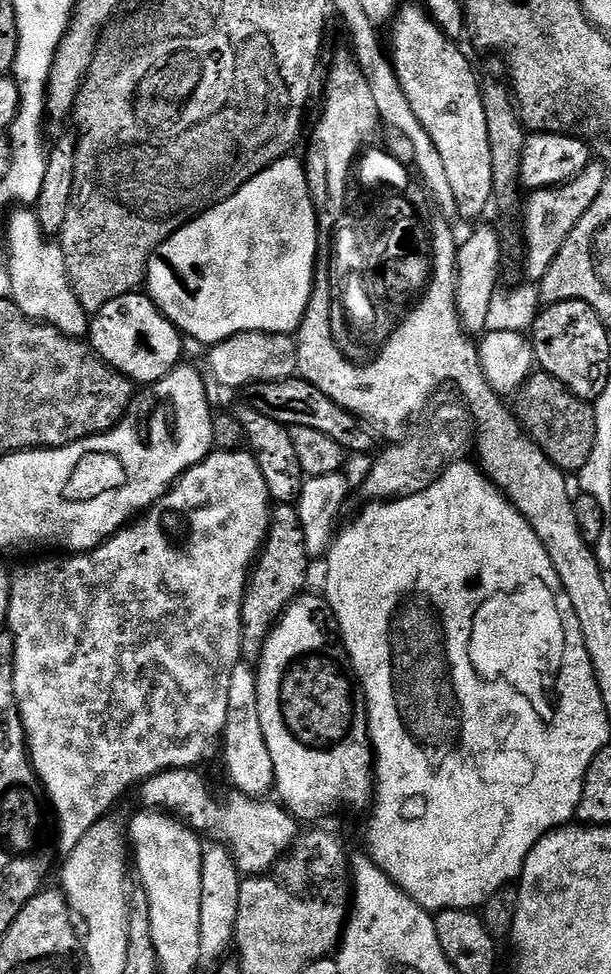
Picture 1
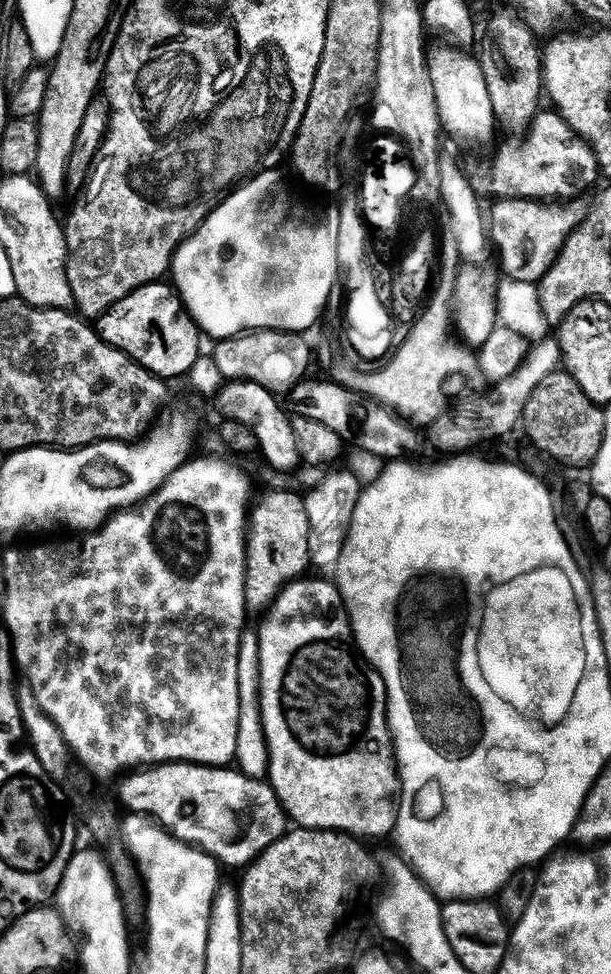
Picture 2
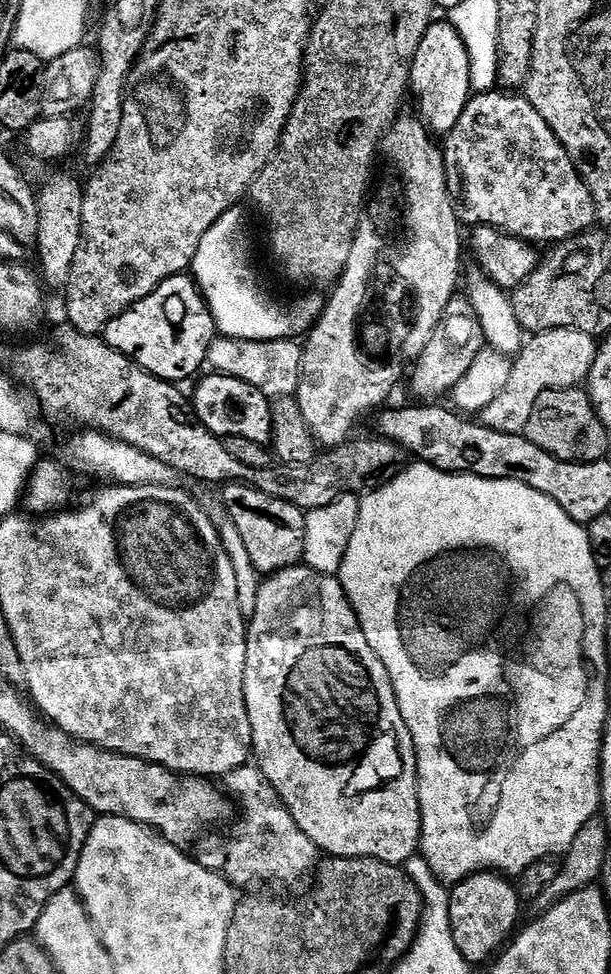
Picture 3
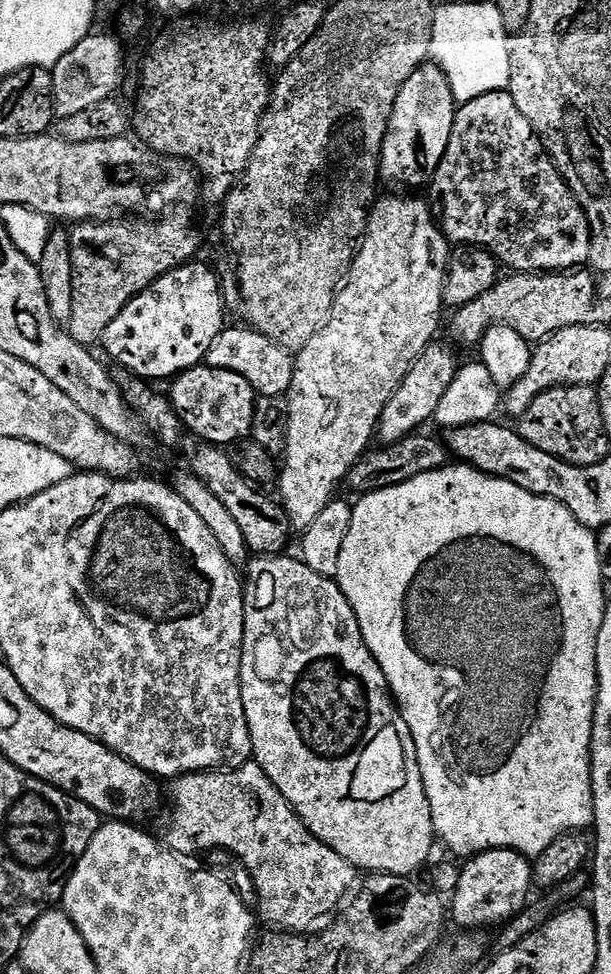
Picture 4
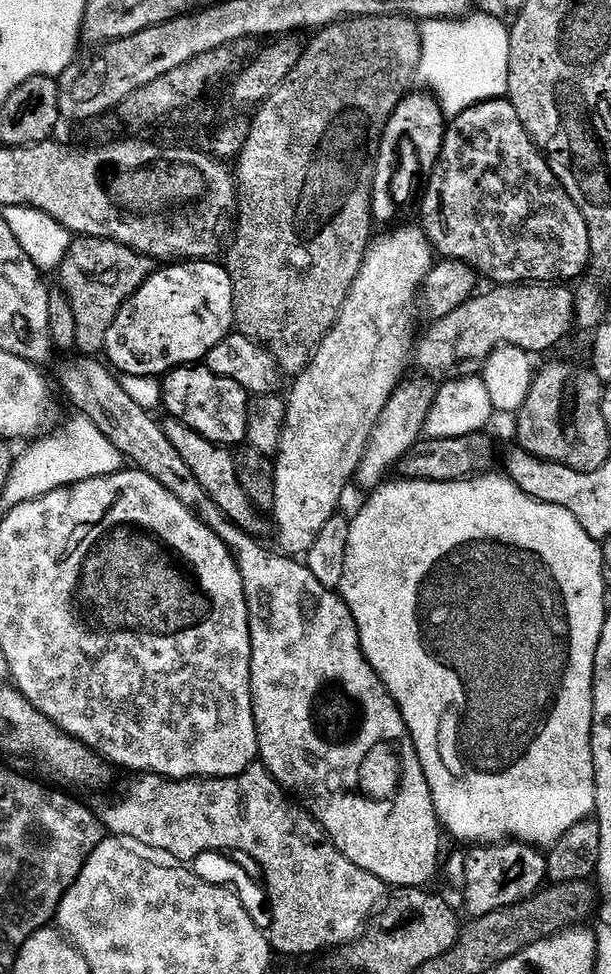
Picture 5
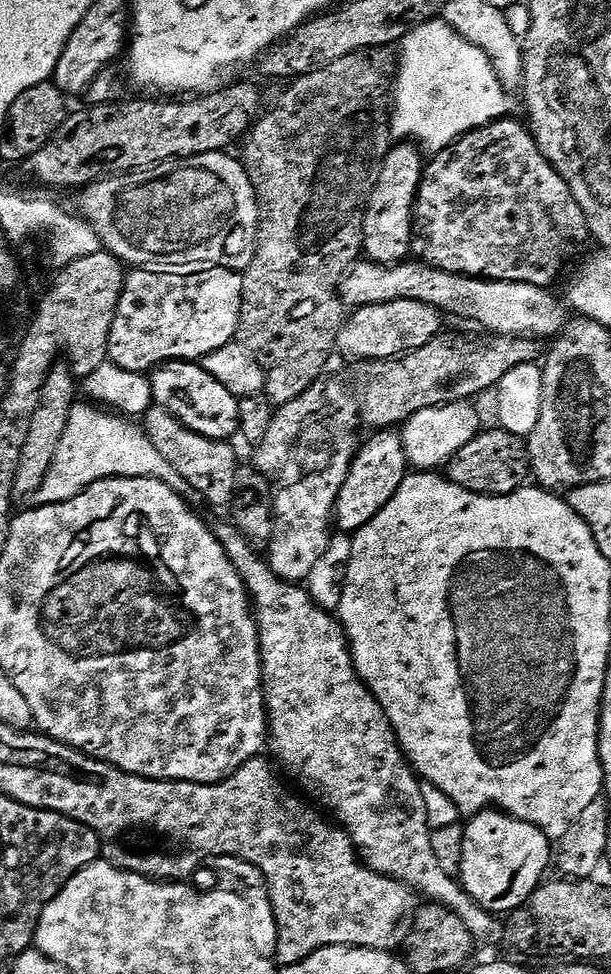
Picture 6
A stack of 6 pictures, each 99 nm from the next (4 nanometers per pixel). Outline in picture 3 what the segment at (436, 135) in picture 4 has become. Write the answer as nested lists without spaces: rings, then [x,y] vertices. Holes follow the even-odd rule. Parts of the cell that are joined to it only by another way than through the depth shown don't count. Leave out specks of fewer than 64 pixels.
[[[433,22],[426,30],[412,59],[410,92],[411,95],[416,95],[416,104],[420,107],[419,119],[423,120],[433,133],[447,134],[454,130],[458,118],[462,118],[462,110],[466,110],[473,90],[468,51],[451,24]]]

